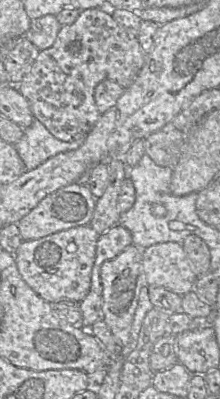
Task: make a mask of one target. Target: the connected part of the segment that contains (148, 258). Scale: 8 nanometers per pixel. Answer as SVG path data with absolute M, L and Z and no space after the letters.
M159 243L142 250L147 285L162 287L180 296L194 290L197 277L180 243Z

